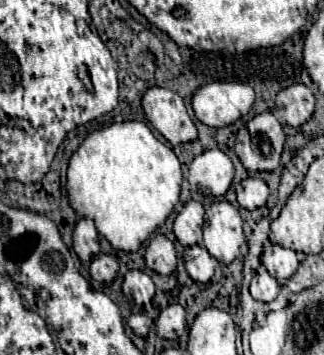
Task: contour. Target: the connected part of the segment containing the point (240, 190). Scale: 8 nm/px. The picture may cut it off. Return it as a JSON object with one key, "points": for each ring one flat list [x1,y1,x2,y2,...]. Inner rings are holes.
{"points":[[245,178,235,186,237,192,237,202,239,206,247,208,247,210,255,210,265,206,267,196,269,196,269,188,261,178]]}

